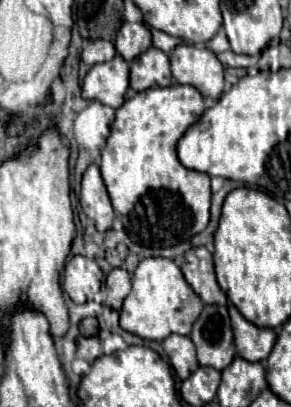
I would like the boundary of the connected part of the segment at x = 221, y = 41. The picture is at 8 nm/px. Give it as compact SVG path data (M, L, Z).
M221 29L221 31L211 39L211 41L207 41L207 43L205 43L205 47L207 47L207 49L211 49L211 51L215 51L215 53L231 49L231 47L229 47L229 41L227 41L227 35L225 35L225 31L223 31L223 29Z

